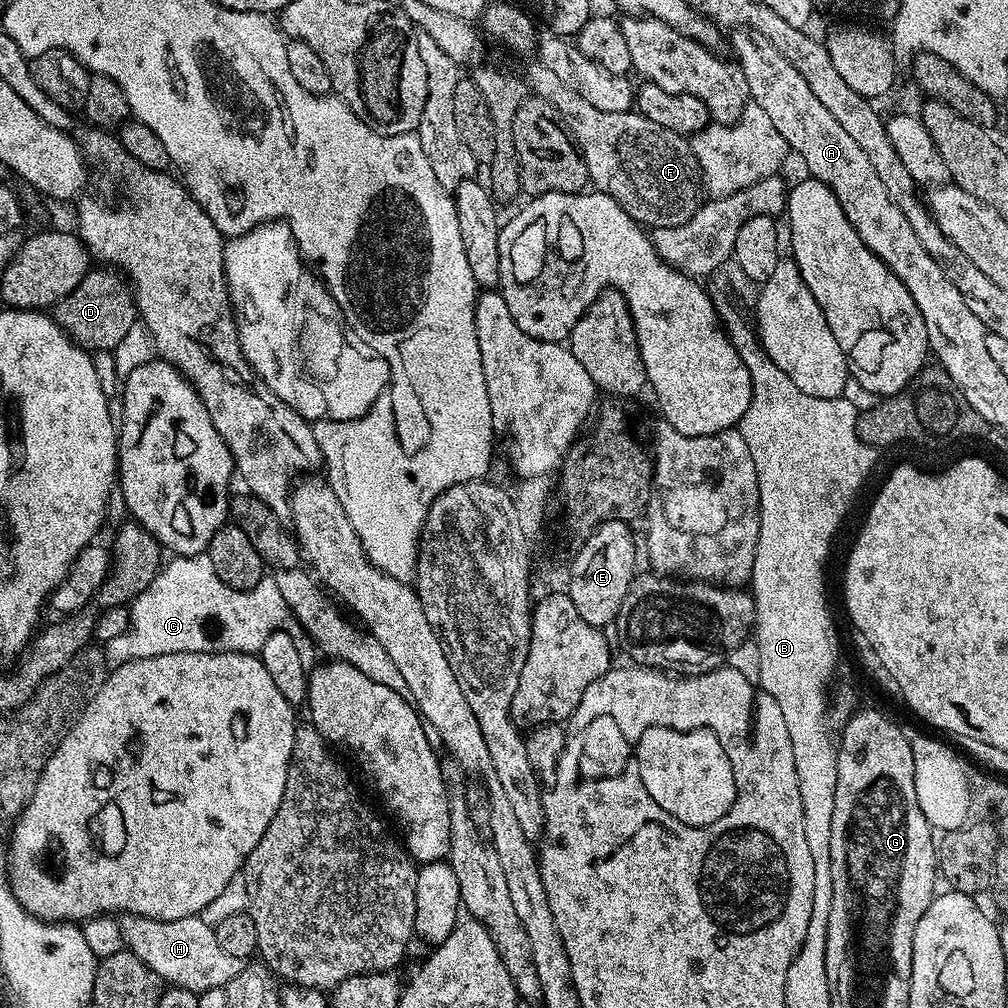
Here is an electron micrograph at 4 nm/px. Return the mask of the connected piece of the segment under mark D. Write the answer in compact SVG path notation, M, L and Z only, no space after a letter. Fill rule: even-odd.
M104 266L99 270L101 272L96 272L96 270L88 271L82 278L82 282L78 282L78 286L74 286L74 290L70 290L70 294L62 297L50 312L57 326L62 329L79 348L84 349L84 351L89 354L116 350L116 347L131 334L132 327L134 327L135 324L137 327L138 324L136 298L132 294L129 281L125 279L119 271L113 270L111 267Z

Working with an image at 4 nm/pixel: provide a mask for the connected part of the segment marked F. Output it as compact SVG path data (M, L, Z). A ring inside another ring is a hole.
M533 62L529 66L526 80L530 85L531 95L550 102L550 106L554 106L554 110L558 110L558 114L564 119L569 136L576 141L580 157L586 162L591 187L613 196L637 224L652 230L678 227L698 211L702 205L702 173L691 143L685 137L674 130L666 130L666 126L658 126L658 122L650 122L650 118L643 116L639 110L611 112L590 106L590 102L586 102L586 98L582 98L578 90L566 86L566 82L562 82L562 78L554 74L554 70L549 70L542 63Z

